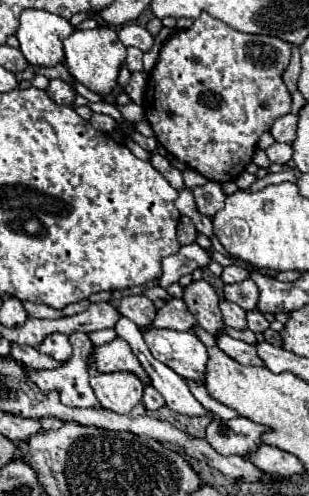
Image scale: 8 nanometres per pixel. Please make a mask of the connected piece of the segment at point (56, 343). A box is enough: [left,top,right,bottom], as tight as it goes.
[38,334,72,362]

